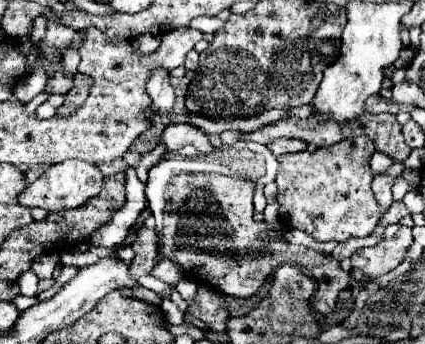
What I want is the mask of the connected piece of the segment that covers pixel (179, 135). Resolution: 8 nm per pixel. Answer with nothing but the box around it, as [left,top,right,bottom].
[159,123,213,153]

